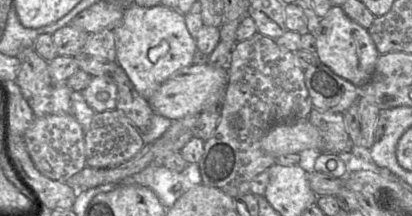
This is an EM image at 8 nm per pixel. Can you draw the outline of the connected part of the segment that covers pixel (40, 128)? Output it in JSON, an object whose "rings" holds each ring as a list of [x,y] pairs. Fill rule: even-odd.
{"rings":[[[72,113],[35,117],[23,137],[34,166],[51,180],[66,182],[87,166],[85,134]]]}

